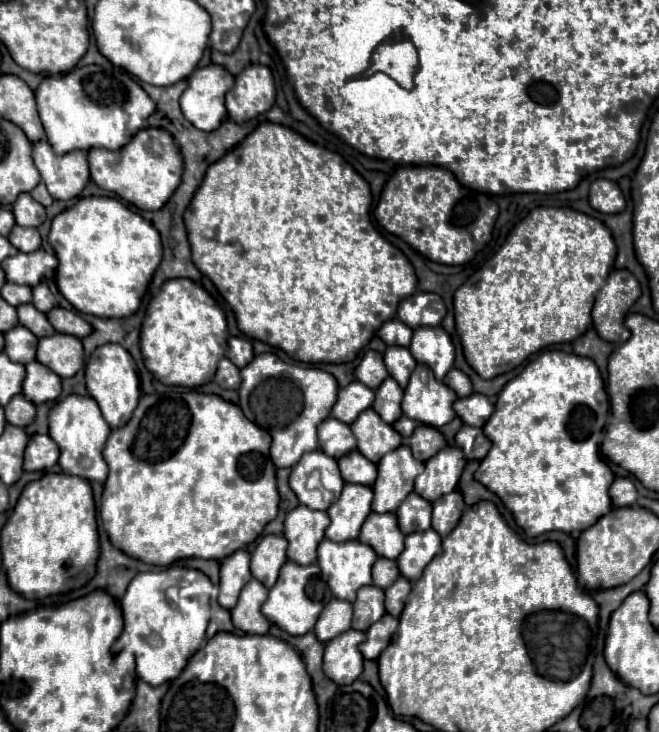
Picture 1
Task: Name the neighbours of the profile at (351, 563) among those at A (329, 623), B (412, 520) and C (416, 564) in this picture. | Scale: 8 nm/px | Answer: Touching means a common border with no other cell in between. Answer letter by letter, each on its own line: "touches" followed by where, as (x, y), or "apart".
A: touches (342, 599)
B: apart
C: apart

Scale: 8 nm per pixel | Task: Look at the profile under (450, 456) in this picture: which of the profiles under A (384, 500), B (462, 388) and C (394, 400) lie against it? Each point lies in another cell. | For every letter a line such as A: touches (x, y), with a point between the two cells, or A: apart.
A: touches (418, 475)
B: apart
C: apart

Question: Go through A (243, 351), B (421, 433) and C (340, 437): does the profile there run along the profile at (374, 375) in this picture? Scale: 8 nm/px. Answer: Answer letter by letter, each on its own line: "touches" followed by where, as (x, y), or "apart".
A: apart
B: apart
C: apart

